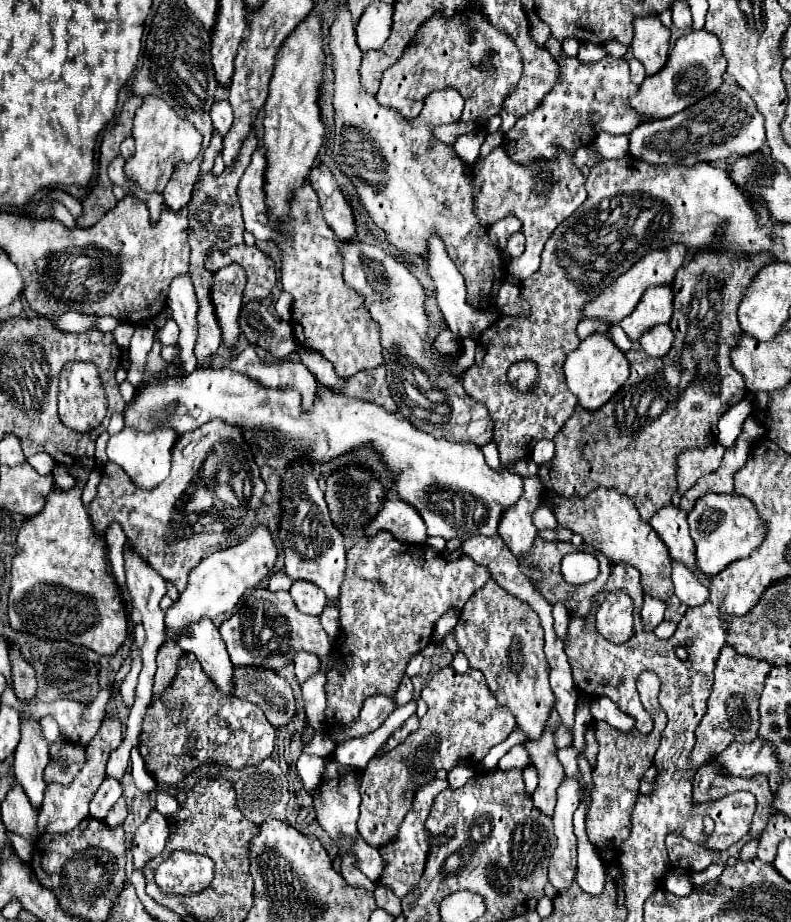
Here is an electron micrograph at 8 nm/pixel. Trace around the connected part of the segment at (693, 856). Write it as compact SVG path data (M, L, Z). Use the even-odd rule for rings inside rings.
M669 833L665 843L667 843L671 867L673 869L685 869L685 871L703 871L711 863L725 865L725 861L729 857L737 857L739 849L745 845L741 839L735 845L731 845L727 851L709 851L705 847L699 847L699 845L687 841L679 833Z

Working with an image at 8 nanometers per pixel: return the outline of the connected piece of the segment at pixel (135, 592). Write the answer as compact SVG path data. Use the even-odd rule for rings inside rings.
M125 549L125 571L127 571L127 589L129 589L129 595L131 595L131 599L133 599L133 607L141 613L141 621L143 621L143 627L145 627L145 643L143 643L143 647L141 647L143 669L141 669L141 673L139 673L139 683L137 683L137 687L135 687L135 703L133 703L131 713L129 713L129 719L127 719L127 723L125 723L125 739L123 739L121 747L113 753L113 757L111 757L109 763L107 763L107 777L115 777L117 781L121 781L123 775L125 775L125 771L127 771L129 751L139 743L141 721L143 721L147 703L151 701L151 693L153 693L155 655L157 655L157 649L167 641L167 625L165 625L165 621L163 621L165 611L159 607L163 595L167 593L165 581L163 581L163 579L159 577L159 573L155 573L139 555L135 555L133 551L127 551L127 549Z

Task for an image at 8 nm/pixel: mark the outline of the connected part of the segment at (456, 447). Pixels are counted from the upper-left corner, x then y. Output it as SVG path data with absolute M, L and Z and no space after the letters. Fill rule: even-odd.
M195 369L191 375L183 379L167 379L167 381L151 381L151 385L145 385L131 405L125 409L125 425L135 427L139 431L153 431L161 425L171 425L179 435L185 435L187 431L193 431L201 427L203 423L219 417L227 425L237 425L241 429L241 435L245 443L249 445L255 463L259 467L269 465L271 469L287 469L297 459L307 459L311 465L325 465L331 459L345 455L349 451L357 451L361 447L371 447L391 473L391 491L395 489L397 497L401 501L407 501L409 505L415 505L419 509L419 515L423 517L427 525L427 535L439 535L445 541L457 537L465 541L467 537L473 537L473 533L481 535L497 535L497 525L501 519L503 509L517 503L517 499L523 493L523 479L509 471L493 471L477 445L471 443L453 443L445 439L431 437L429 433L423 433L415 429L405 417L397 413L389 413L383 407L361 401L355 397L345 395L343 391L319 389L319 397L311 409L303 409L301 393L293 389L267 389L255 379L249 379L243 373L231 371L231 369Z

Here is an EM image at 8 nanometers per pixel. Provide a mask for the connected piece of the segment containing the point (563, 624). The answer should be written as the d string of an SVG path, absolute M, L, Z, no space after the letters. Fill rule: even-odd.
M559 603L553 605L553 619L555 619L555 633L563 639L567 635L567 621L569 621L569 613L565 605L559 605Z

